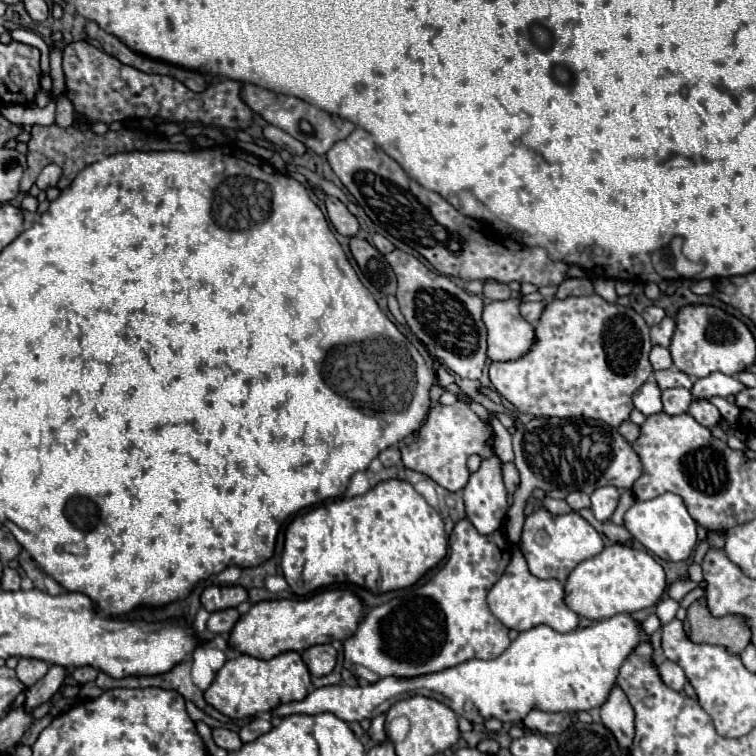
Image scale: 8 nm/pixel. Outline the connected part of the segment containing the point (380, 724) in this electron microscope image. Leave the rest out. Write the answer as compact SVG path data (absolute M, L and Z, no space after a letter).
M385 714L373 718L371 728L367 730L367 734L369 734L369 738L371 738L373 742L377 742L377 744L381 744L381 742L387 740L387 734L385 734Z

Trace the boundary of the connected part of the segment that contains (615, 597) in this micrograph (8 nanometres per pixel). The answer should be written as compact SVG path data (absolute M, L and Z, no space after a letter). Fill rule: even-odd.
M613 544L601 554L583 560L569 574L565 582L565 604L583 618L605 620L615 614L631 614L655 606L665 588L665 572L649 552L625 544Z

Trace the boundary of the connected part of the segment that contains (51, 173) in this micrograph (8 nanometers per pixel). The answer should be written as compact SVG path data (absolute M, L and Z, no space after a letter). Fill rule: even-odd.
M49 164L49 166L45 166L41 170L41 174L39 174L39 178L37 178L35 184L39 186L39 190L47 190L47 188L57 186L59 178L61 178L61 168L57 164Z

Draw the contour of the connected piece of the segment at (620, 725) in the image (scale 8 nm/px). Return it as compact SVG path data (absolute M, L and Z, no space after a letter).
M615 684L609 692L609 698L601 706L601 722L613 732L617 742L623 748L629 748L633 742L633 708L625 692Z

